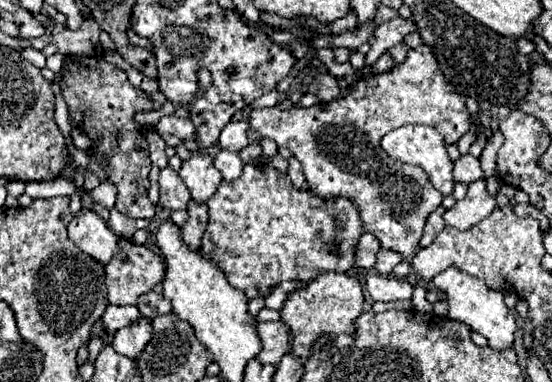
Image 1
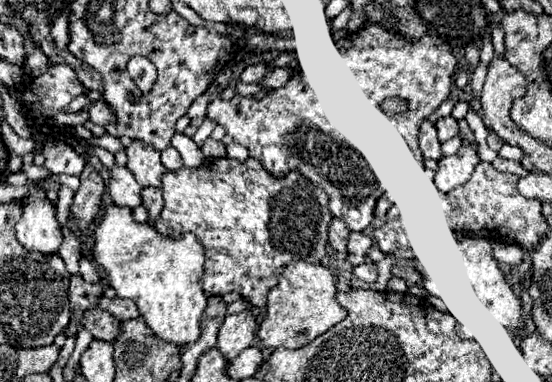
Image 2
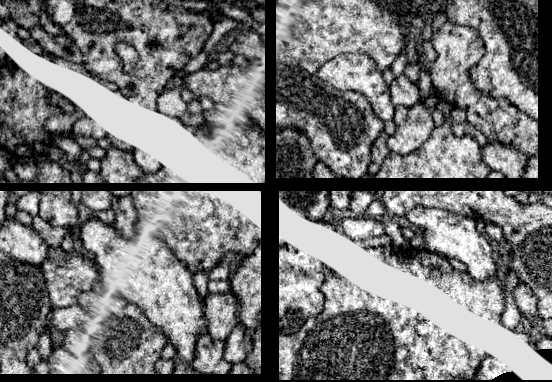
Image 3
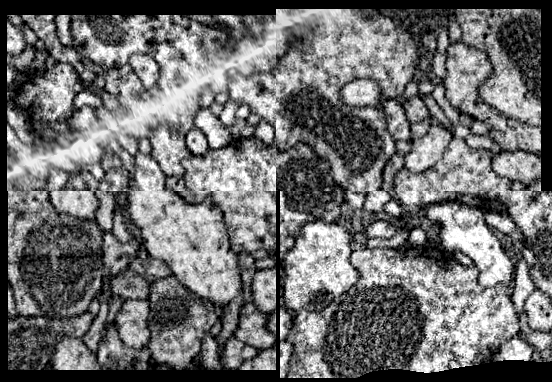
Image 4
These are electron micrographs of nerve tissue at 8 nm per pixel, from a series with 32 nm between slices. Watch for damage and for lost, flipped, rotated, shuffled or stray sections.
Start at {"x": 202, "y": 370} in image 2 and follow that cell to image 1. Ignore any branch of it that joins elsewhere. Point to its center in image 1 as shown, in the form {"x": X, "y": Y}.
{"x": 258, "y": 379}

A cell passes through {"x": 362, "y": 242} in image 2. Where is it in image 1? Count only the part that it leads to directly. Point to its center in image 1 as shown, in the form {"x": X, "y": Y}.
{"x": 387, "y": 260}

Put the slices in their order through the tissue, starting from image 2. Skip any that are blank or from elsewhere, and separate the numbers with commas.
2, 4, 3, 1

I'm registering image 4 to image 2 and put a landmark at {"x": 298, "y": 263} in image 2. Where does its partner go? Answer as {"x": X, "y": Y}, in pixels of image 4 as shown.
{"x": 314, "y": 226}

